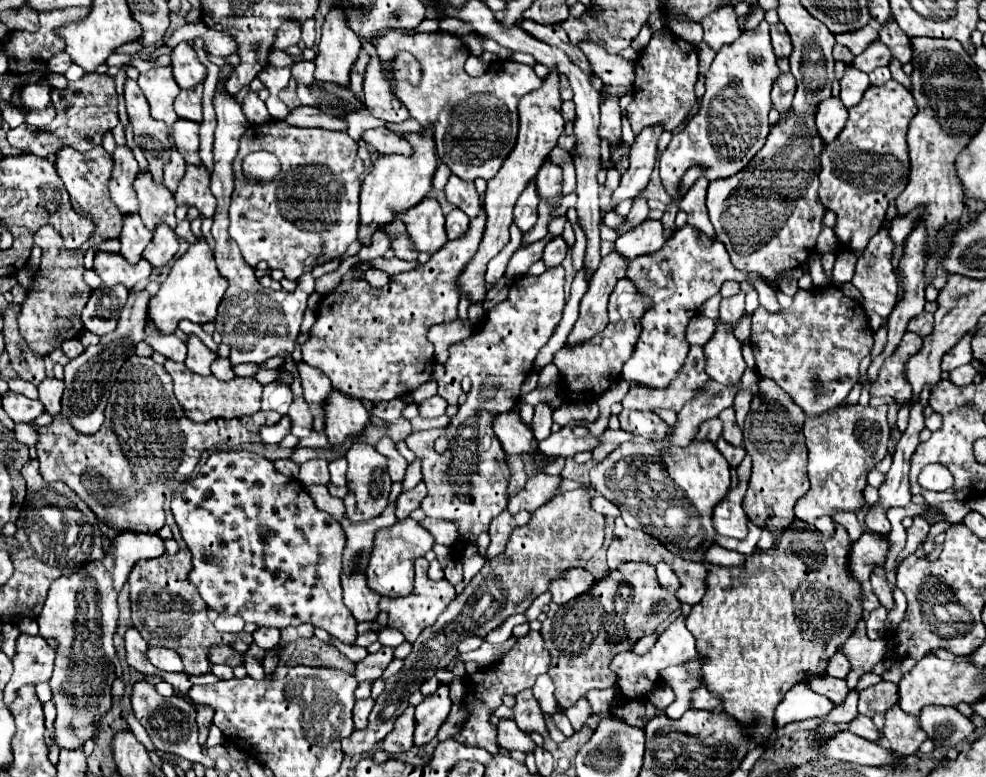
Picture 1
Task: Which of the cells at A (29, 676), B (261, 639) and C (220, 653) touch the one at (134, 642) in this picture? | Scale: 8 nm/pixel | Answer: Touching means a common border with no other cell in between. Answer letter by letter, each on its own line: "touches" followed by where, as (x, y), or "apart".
A: apart
B: apart
C: apart

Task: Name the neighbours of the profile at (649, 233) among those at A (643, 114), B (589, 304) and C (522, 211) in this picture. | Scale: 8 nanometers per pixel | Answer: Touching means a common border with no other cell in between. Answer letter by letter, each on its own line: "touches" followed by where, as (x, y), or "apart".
A: apart
B: touches (621, 256)
C: apart

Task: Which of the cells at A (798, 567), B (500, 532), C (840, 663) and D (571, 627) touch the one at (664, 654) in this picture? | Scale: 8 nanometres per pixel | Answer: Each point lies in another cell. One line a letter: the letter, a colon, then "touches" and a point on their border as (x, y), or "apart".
A: touches (692, 636)
B: apart
C: apart
D: touches (612, 669)

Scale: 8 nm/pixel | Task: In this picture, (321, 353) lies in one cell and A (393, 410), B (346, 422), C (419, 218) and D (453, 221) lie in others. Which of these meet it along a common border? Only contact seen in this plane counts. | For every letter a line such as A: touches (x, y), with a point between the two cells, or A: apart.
A: touches (385, 400)
B: touches (346, 393)
C: touches (440, 249)
D: touches (463, 234)

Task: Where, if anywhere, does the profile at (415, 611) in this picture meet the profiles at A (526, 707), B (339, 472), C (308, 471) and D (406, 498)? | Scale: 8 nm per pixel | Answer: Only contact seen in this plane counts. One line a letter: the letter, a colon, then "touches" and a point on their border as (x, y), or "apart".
A: apart
B: apart
C: apart
D: apart

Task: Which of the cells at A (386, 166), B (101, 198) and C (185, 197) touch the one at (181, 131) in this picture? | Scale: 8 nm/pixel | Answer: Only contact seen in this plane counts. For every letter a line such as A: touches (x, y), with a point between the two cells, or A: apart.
A: apart
B: apart
C: touches (194, 165)

